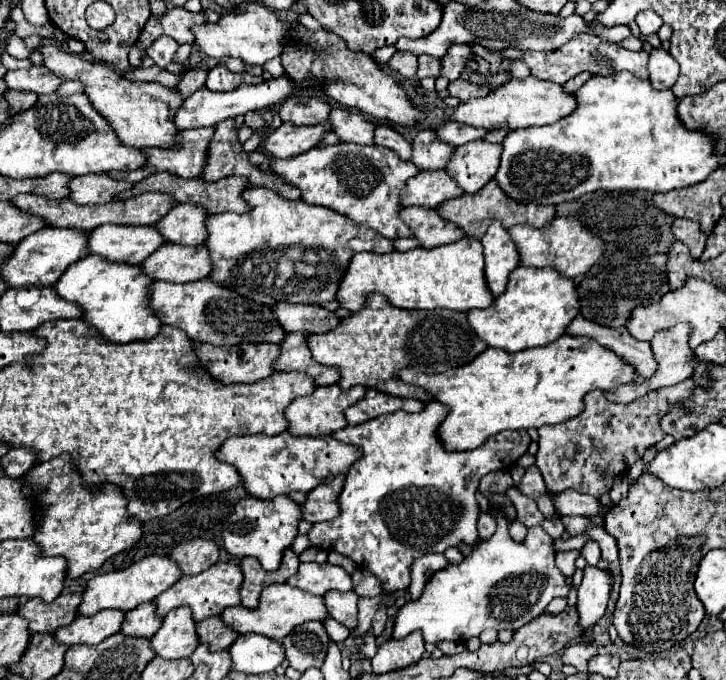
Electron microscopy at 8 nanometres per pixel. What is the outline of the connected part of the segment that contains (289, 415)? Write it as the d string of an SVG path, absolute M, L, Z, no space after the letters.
M328 385L328 387L316 387L312 395L306 397L296 397L284 411L286 421L288 421L288 433L292 435L314 435L314 437L322 437L322 435L330 435L336 429L346 427L346 419L344 419L344 409L346 409L346 401L354 403L356 399L360 399L364 395L364 387L352 387L350 393L344 393L338 385Z

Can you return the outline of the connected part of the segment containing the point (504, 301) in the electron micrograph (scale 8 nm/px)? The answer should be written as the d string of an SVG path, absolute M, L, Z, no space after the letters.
M516 267L508 277L506 291L498 295L490 307L470 309L466 317L474 333L484 343L514 353L556 341L566 331L568 323L578 315L578 311L580 305L572 279L560 277L552 267Z

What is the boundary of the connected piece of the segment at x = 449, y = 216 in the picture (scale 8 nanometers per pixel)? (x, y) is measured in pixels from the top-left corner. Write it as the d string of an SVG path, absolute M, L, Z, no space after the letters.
M494 179L488 181L488 185L484 185L474 195L462 195L462 197L444 201L440 207L436 207L436 211L444 221L458 225L468 237L474 237L474 239L482 239L482 235L486 233L486 229L492 221L500 221L502 227L508 229L512 225L542 227L554 219L554 207L552 205L548 205L548 207L544 207L544 205L520 205L520 203L512 201L510 197L506 197L506 193L496 185Z

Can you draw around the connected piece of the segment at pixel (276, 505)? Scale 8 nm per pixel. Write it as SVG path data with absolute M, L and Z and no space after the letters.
M286 495L268 499L268 501L256 499L256 497L244 497L234 505L234 511L224 523L224 529L222 529L224 549L234 557L246 557L246 555L256 557L266 571L274 571L280 565L282 551L290 547L292 539L296 537L300 519L302 519L300 505Z

